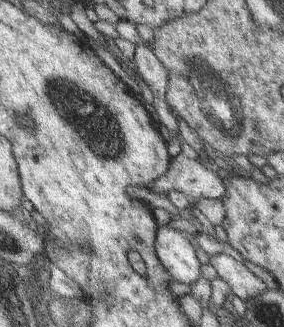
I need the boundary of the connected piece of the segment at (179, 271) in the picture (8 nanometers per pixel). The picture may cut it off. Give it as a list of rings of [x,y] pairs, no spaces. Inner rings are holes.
[[[162,227],[158,237],[159,259],[167,265],[175,280],[195,285],[203,271],[197,255],[197,244],[191,236],[174,228]]]

